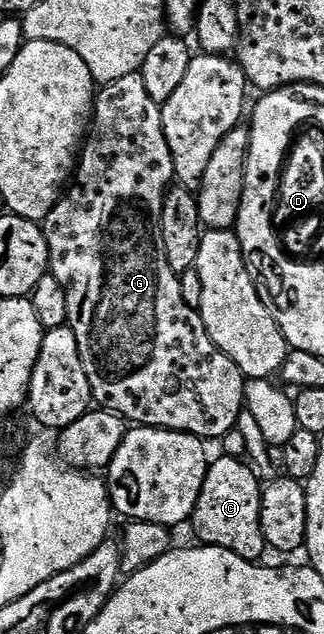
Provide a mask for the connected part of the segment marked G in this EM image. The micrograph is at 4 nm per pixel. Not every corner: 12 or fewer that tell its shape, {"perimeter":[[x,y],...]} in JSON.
{"perimeter":[[140,73],[46,216],[98,407],[220,440],[247,381],[161,250]]}

